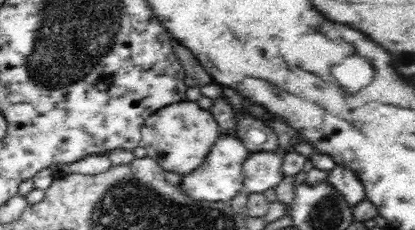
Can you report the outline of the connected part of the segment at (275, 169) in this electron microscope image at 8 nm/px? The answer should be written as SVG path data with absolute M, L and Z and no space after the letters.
M256 152L244 162L246 192L264 194L276 188L284 176L284 154L280 152Z

